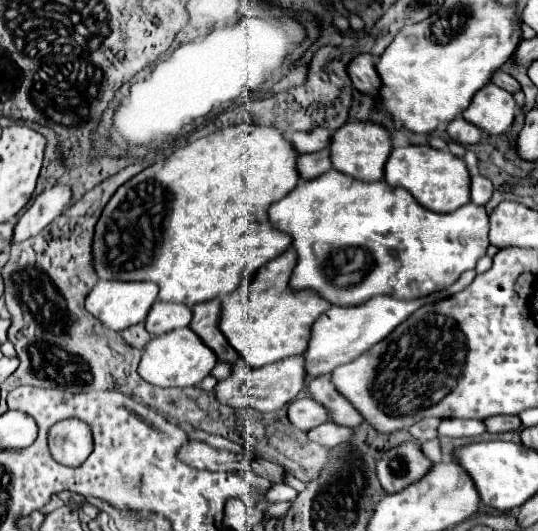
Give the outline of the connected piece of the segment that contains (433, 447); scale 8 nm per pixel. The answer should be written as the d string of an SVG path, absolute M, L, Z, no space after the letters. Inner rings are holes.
M432 438L432 440L424 442L424 444L422 444L422 452L424 452L432 462L438 462L438 460L442 458L442 454L440 454L440 440L438 440L438 438Z

